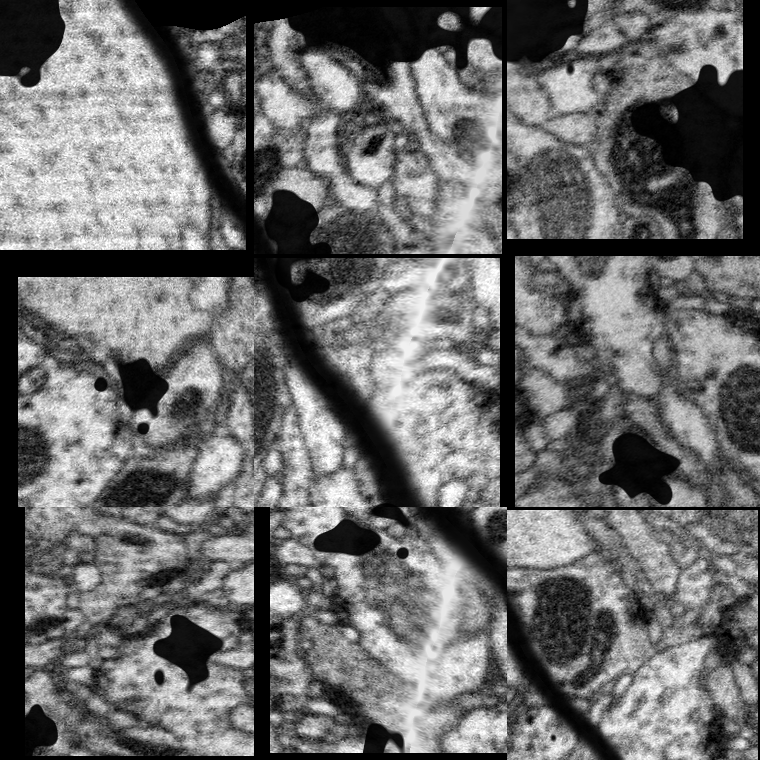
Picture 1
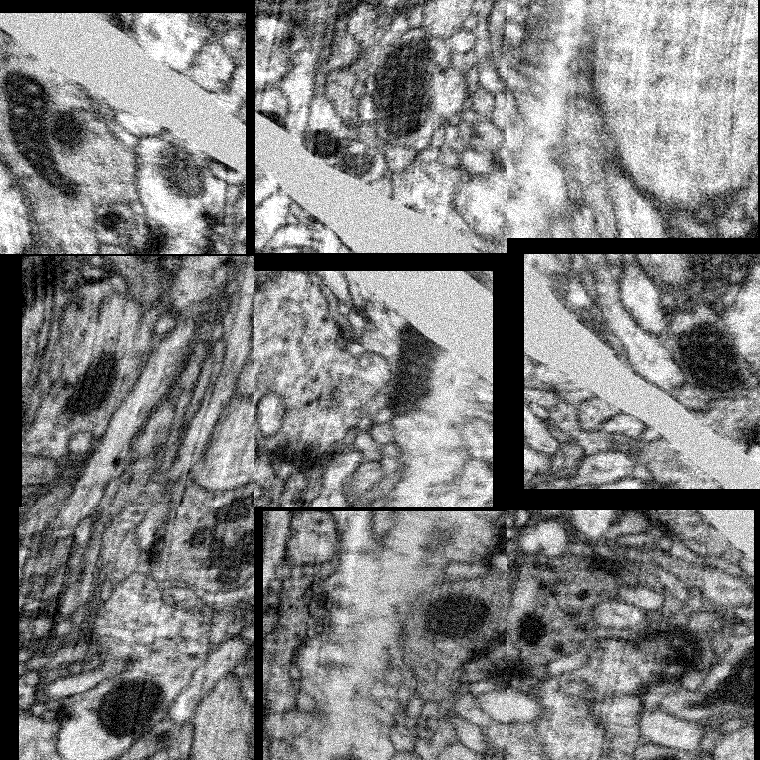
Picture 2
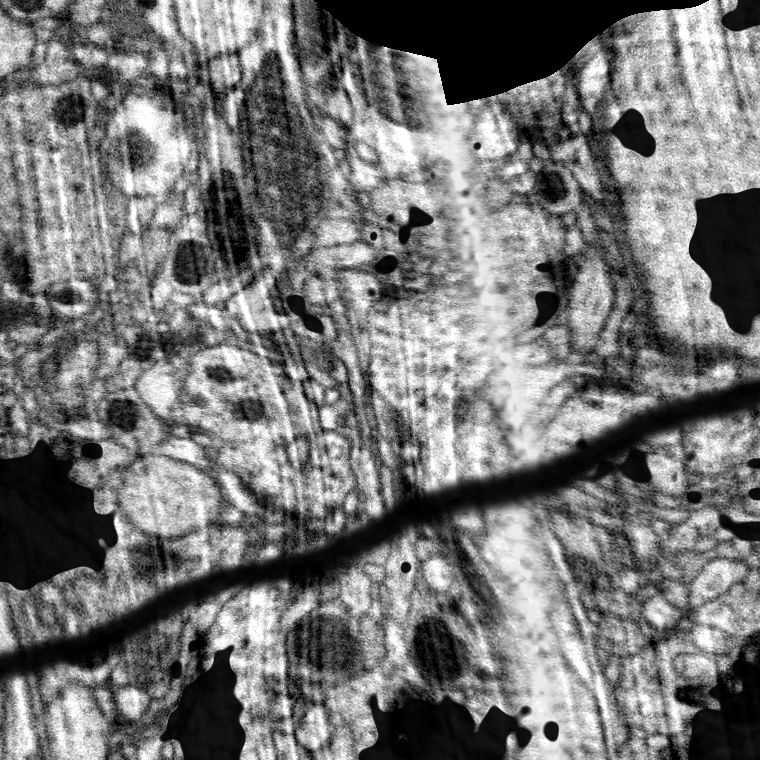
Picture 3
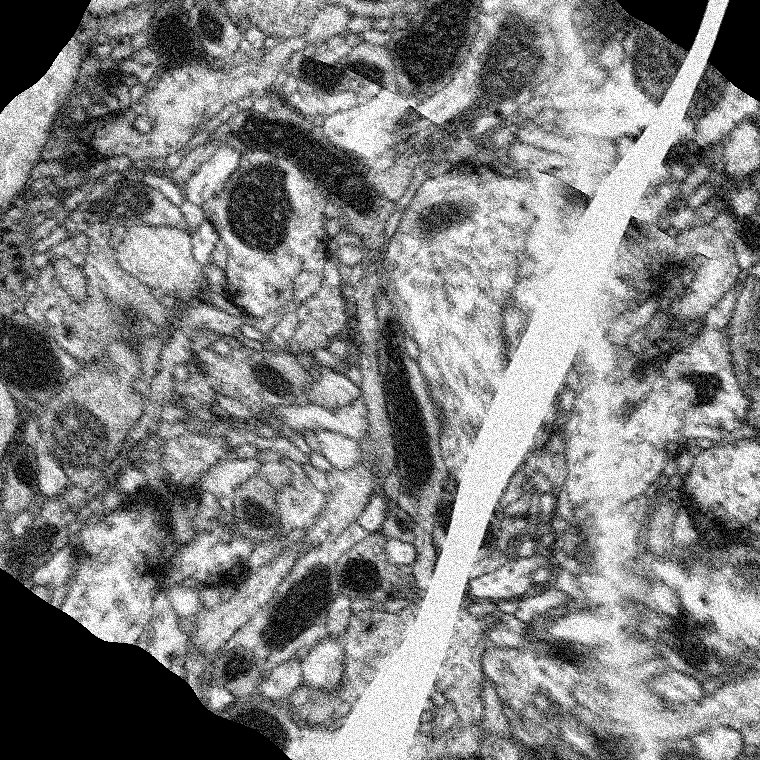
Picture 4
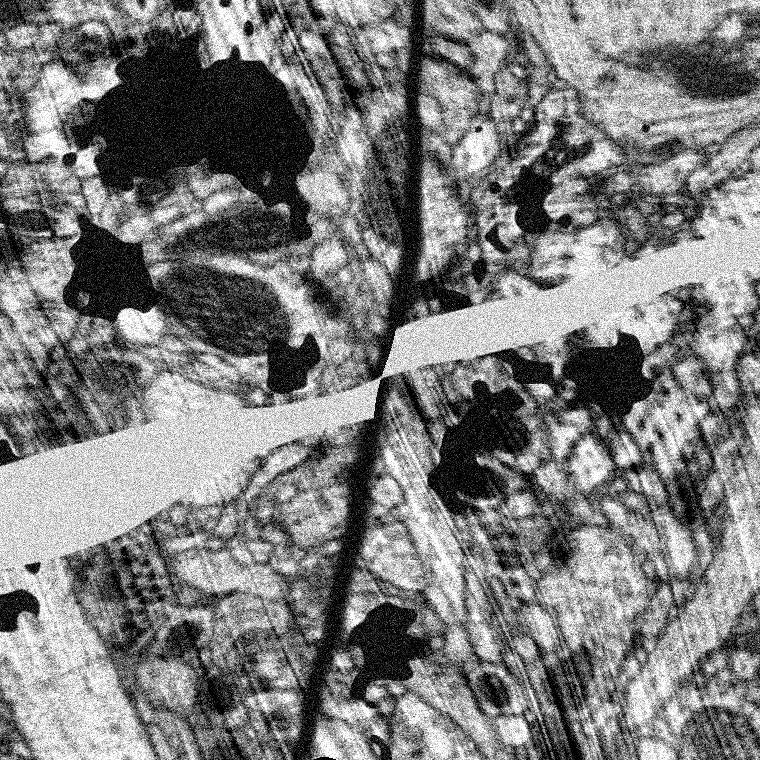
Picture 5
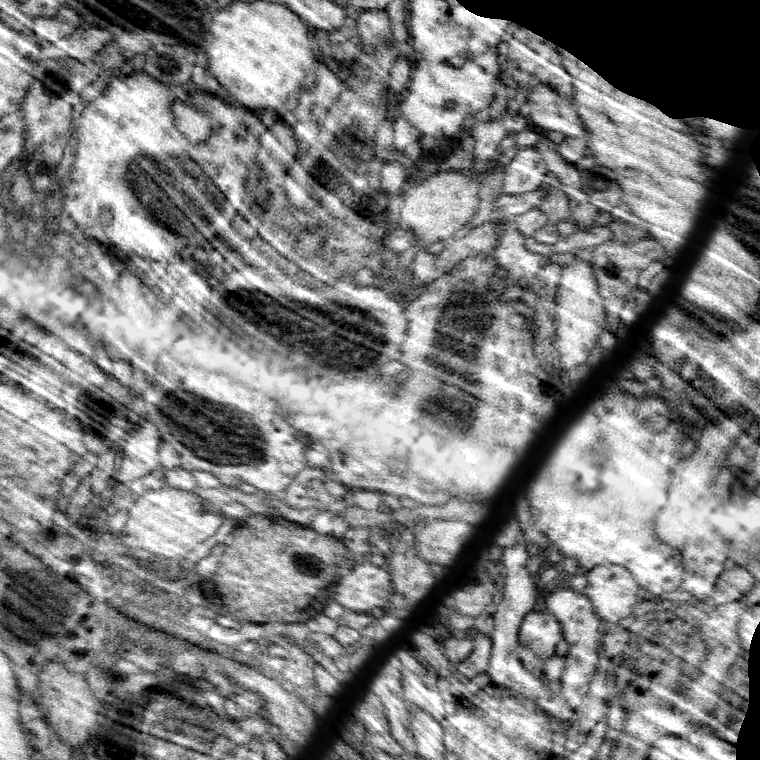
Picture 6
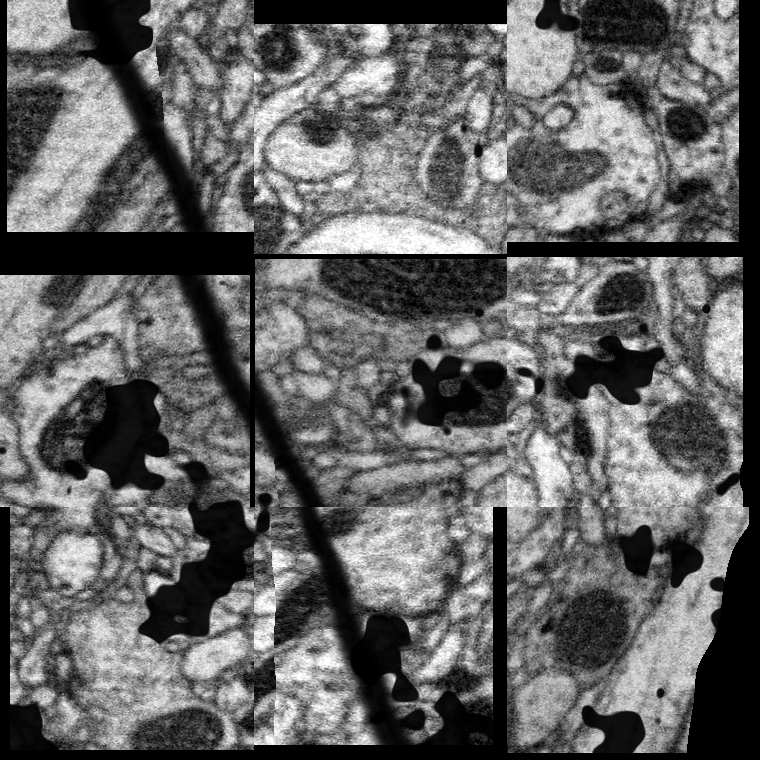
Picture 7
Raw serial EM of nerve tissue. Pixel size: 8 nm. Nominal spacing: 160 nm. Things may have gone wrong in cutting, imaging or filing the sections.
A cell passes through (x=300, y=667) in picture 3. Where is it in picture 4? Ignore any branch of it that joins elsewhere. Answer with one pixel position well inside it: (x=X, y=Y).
(x=257, y=514)

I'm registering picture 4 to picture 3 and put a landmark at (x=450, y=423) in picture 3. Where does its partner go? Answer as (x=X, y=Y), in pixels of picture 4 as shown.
(x=456, y=343)

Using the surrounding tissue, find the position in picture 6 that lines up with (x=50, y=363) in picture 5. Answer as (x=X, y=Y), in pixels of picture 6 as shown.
(x=63, y=475)

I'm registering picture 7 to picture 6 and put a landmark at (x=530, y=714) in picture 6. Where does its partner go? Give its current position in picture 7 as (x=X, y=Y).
(x=85, y=624)

